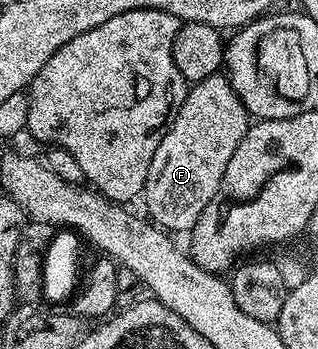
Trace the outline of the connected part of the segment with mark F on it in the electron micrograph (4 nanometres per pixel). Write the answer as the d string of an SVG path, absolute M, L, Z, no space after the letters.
M214 75L196 81L187 90L187 97L181 103L169 131L161 139L157 151L153 155L153 163L149 163L149 175L141 194L141 201L147 204L146 216L155 225L172 234L190 231L197 223L201 211L217 195L217 187L221 187L221 179L225 175L225 167L229 159L233 159L233 151L237 151L237 143L247 133L249 114L241 99L233 91L226 76Z

